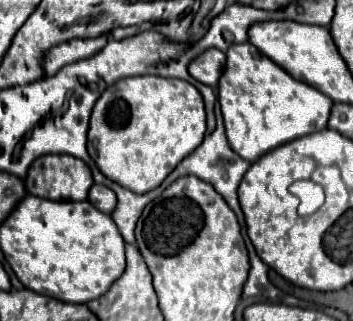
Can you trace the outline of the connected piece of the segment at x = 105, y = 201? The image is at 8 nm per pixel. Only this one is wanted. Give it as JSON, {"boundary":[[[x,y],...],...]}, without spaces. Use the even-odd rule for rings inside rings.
{"boundary":[[[94,184],[92,190],[90,190],[90,194],[88,194],[88,202],[94,204],[96,208],[100,208],[106,214],[112,214],[114,208],[116,208],[116,204],[118,204],[118,198],[116,198],[116,194],[110,188]]]}

